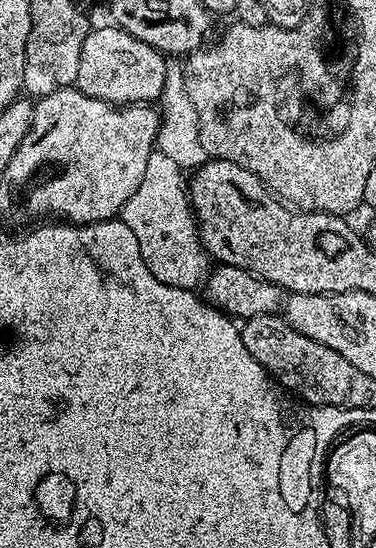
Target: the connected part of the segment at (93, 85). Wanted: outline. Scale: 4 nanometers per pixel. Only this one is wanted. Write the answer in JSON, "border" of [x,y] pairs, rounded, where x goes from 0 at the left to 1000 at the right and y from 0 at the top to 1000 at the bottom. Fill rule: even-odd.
{"border":[[[303,47],[285,51],[245,49],[226,69],[226,84],[215,84],[215,113],[205,120],[205,142],[197,159],[226,170],[237,179],[258,179],[282,190],[335,193],[343,190],[388,190],[420,184],[423,173],[439,157],[439,128],[444,126],[447,104],[420,95],[407,84],[354,69],[332,55]]]}

